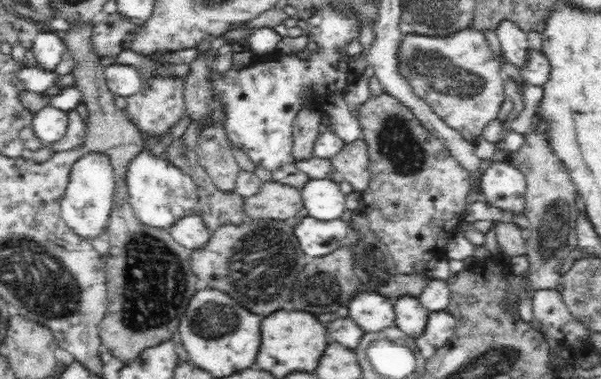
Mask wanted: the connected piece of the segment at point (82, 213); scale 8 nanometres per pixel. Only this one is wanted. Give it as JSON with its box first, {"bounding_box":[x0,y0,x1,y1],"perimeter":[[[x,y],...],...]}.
{"bounding_box":[59,153,115,241],"perimeter":[[[87,153],[74,164],[59,207],[63,223],[79,238],[92,241],[105,237],[115,202],[115,182],[115,174],[105,156]]]}

